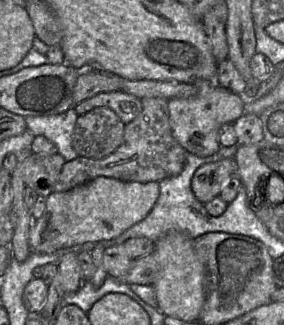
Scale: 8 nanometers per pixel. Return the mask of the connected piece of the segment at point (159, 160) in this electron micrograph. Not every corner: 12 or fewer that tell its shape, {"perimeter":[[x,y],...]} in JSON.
{"perimeter":[[141,99],[123,142],[102,159],[66,162],[54,192],[97,177],[130,182],[179,175],[168,100]]}

